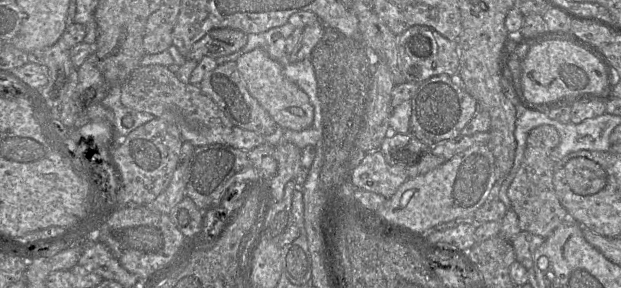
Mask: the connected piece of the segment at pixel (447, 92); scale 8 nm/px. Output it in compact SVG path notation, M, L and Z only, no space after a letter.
M446 74L431 77L420 83L415 95L410 99L412 112L410 131L414 137L429 148L443 140L453 139L478 112L478 102L458 82L456 77Z

